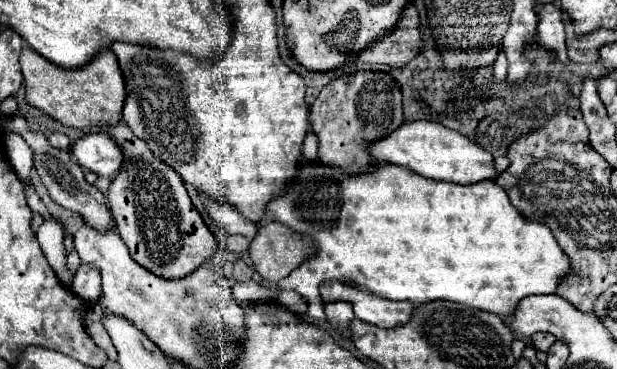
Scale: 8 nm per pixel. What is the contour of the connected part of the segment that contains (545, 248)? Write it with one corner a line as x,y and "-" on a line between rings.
304,164
300,176
286,188
286,194
274,198
266,206
266,212
272,220
286,224
316,244
318,252
314,256
302,262
284,280
272,282
272,288
296,290
302,294
309,303
308,316
316,320
326,320
319,293
320,282
326,280
354,280
360,290
388,300
410,300
414,304
450,300
492,312
506,320
514,314
522,298
532,294
556,294
560,280
570,276
570,260
554,240
550,228
526,220
494,180
460,186
424,178
396,164
380,166
372,176
340,176
336,168

